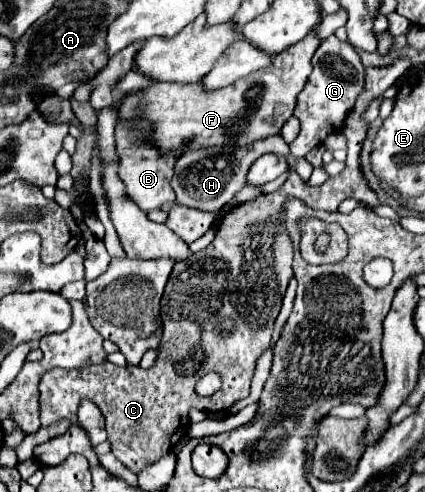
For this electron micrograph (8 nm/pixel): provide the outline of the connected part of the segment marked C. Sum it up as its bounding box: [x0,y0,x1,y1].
[39,60,409,474]

